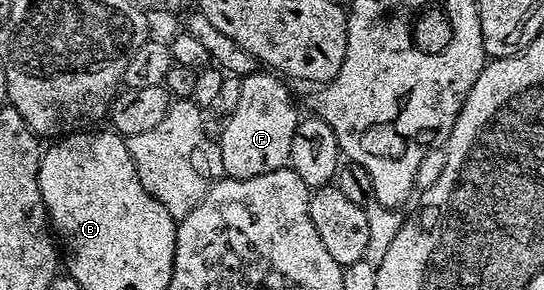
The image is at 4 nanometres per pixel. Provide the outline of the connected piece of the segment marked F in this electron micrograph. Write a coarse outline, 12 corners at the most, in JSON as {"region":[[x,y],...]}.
{"region":[[270,70],[242,77],[223,176],[288,167],[301,112]]}

